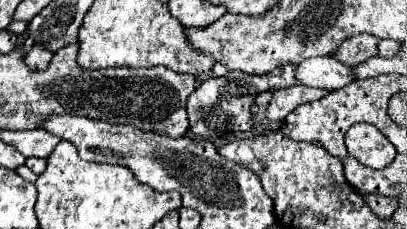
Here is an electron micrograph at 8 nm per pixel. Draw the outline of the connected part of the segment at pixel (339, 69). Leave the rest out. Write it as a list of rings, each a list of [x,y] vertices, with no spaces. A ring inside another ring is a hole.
[[[314,57],[306,63],[300,63],[294,77],[306,87],[324,87],[324,89],[342,89],[352,81],[352,69],[338,63],[332,57]]]

